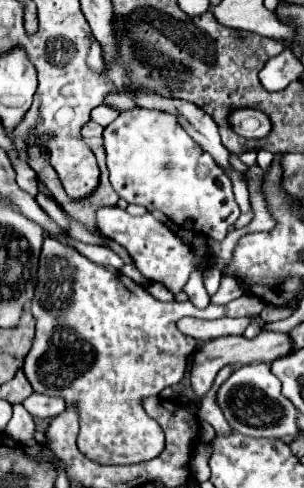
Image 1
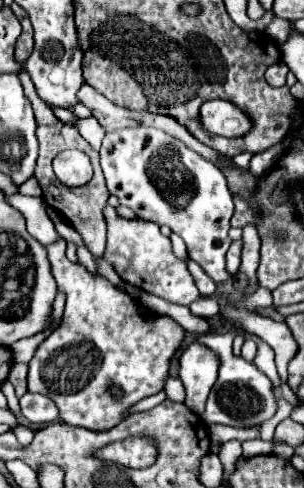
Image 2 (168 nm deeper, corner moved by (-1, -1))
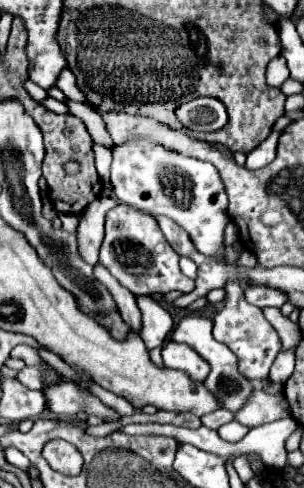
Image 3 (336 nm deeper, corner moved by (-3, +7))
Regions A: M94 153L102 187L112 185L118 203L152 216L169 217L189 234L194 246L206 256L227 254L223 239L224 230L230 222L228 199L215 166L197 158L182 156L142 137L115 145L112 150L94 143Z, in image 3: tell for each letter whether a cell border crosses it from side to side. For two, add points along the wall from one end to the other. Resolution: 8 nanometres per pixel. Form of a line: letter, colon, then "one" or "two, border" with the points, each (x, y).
A: two, border (112, 150), (110, 167), (110, 184)

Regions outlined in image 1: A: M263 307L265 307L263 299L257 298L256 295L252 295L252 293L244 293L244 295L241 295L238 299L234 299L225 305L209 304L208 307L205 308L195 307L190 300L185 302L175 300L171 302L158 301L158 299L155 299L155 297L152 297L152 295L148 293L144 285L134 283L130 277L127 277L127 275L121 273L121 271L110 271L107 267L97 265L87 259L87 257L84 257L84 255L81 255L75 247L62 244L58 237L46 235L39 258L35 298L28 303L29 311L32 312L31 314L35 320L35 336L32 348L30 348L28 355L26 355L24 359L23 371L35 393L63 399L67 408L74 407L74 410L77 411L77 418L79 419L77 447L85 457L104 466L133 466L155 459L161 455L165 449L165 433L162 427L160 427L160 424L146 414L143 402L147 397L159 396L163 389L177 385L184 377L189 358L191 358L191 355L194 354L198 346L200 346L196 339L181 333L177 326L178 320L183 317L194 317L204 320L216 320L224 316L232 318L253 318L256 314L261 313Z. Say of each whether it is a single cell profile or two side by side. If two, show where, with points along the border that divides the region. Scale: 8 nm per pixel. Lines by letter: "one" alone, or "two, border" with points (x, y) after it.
A: one

